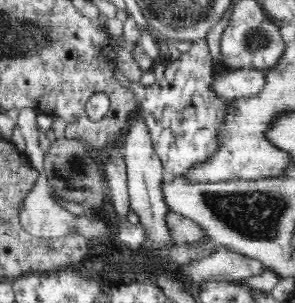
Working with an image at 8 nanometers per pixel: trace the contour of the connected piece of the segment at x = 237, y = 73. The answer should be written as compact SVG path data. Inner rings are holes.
M233 69L215 76L212 91L222 96L226 101L240 99L241 97L254 97L265 86L266 70Z

